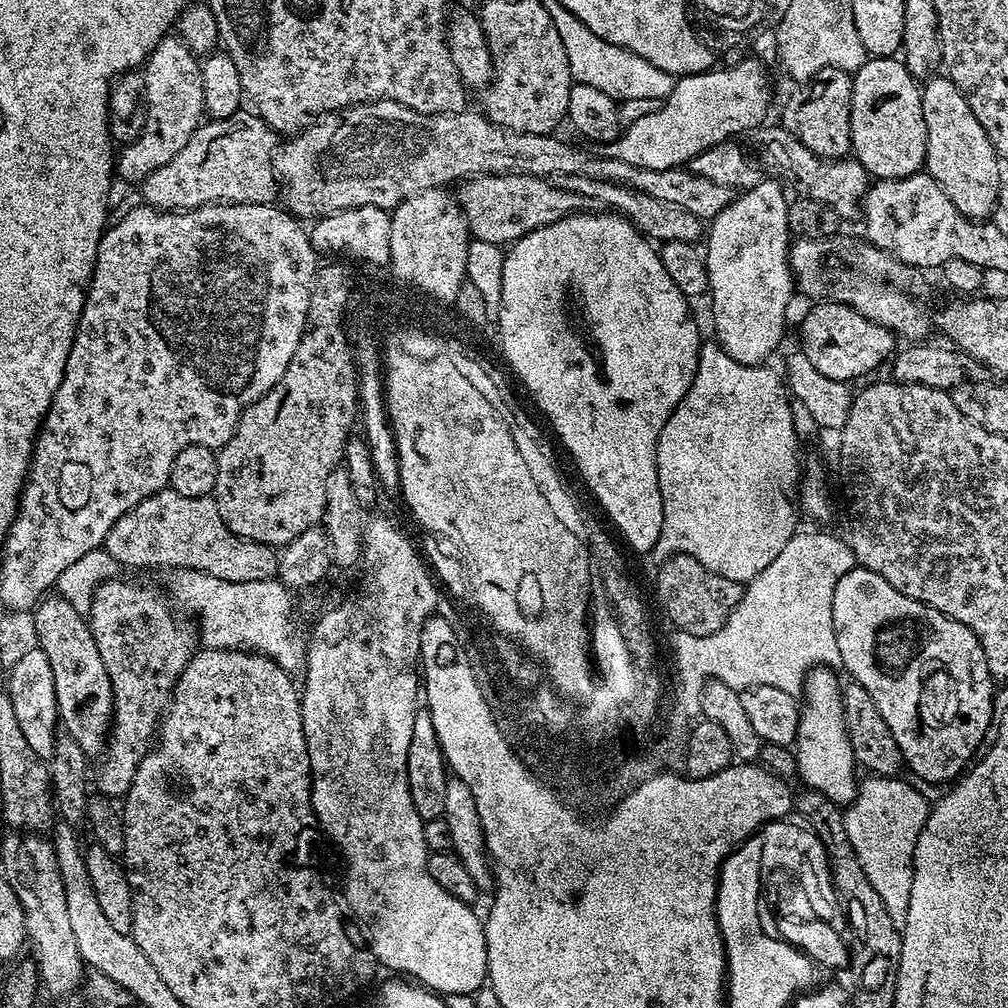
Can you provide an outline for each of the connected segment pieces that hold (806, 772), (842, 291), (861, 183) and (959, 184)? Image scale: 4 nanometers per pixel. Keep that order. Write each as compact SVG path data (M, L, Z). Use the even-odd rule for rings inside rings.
M816 666L804 678L800 725L794 745L799 779L804 779L813 792L826 794L835 804L847 806L856 796L858 765L844 725L842 684L836 681L835 671Z
M833 238L831 240L797 240L797 239L793 239L791 241L791 245L788 249L788 262L789 262L790 268L792 269L792 278L795 281L795 287L797 289L799 289L800 292L804 291L805 294L808 295L808 296L816 296L816 297L812 297L812 298L820 298L820 297L823 297L823 296L820 296L820 295L822 295L823 292L824 292L824 283L826 283L827 280L832 280L833 279L832 280L832 284L833 284L832 290L833 290L834 293L836 293L835 299L837 301L847 302L849 304L851 304L851 306L854 310L858 310L858 314L862 314L866 318L870 318L870 322L878 322L878 326L886 326L886 330L890 330L892 332L892 335L899 338L901 341L904 341L904 342L920 342L920 341L923 341L925 339L925 337L927 337L927 336L924 336L924 335L927 334L928 328L929 328L929 332L930 332L930 312L927 312L927 310L924 309L923 302L920 301L919 298L915 296L914 293L912 293L912 291L914 291L915 288L916 288L916 276L918 276L917 269L911 268L911 266L909 266L909 264L903 264L903 262L901 262L901 260L895 260L893 258L893 256L890 255L890 253L883 252L880 248L874 247L872 244L865 242L863 239L860 239L861 241L860 240L840 240L840 239L841 238ZM832 256L833 256L834 259L836 259L837 266L840 267L840 273L838 273L837 276L836 276L835 272L832 270Z
M763 124L751 131L750 139L800 188L799 191L803 195L830 206L841 218L848 218L855 210L857 213L859 204L869 187L870 177L865 168L854 158L822 161L780 124L776 126Z
M936 74L923 81L920 89L922 118L926 122L926 171L946 190L946 198L958 206L963 216L987 221L991 217L1000 193L1002 161L997 158L986 130L978 126L974 110L962 98L958 86L947 75Z

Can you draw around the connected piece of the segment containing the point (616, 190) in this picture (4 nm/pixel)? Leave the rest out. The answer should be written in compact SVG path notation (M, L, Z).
M558 176L555 177L554 183L563 192L571 192L573 196L581 198L590 196L598 203L605 204L608 207L605 209L615 210L617 213L623 214L640 229L645 237L651 238L653 241L677 240L692 244L696 242L699 236L699 240L701 239L702 222L698 218L694 218L694 214L690 214L681 208L671 208L668 204L660 204L646 194L635 192L633 188L625 188L622 184L613 184L611 180L597 180L590 176Z

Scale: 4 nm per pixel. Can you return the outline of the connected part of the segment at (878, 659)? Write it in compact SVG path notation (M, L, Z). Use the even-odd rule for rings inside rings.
M859 566L838 578L832 617L840 664L855 683L870 690L874 706L878 706L882 718L886 718L886 726L890 726L898 750L902 750L905 765L912 767L911 775L920 776L935 786L955 781L977 755L976 744L983 745L984 731L994 722L994 681L990 669L984 665L982 646L974 634L966 626L953 624L938 610L907 599L896 592L886 578L873 576L870 570Z

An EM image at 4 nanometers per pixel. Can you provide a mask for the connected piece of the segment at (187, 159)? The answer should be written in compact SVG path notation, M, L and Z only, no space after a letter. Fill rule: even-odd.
M242 108L230 118L205 121L166 166L141 183L143 201L159 211L191 210L217 202L271 203L278 194L273 157L279 146L279 135L249 109Z

